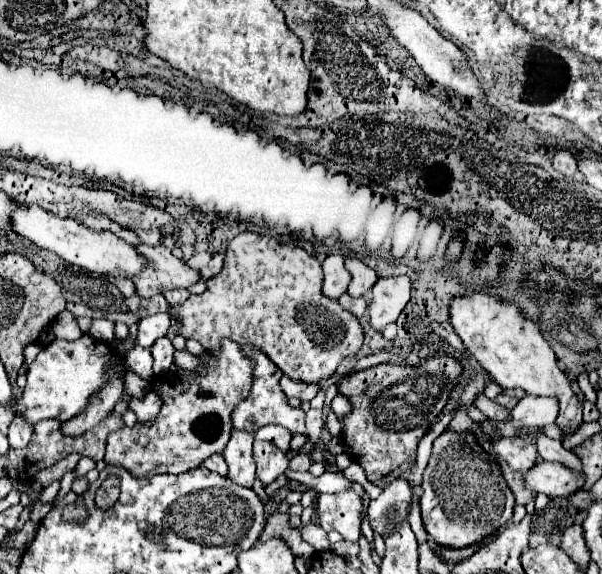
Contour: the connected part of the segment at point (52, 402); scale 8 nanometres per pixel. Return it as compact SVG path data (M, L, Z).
M83 335L77 341L55 339L49 347L43 347L41 353L35 357L35 361L29 365L25 393L17 401L17 411L21 411L29 423L37 423L41 419L57 419L63 423L63 421L79 415L87 407L91 393L95 393L103 387L103 383L107 379L107 371L105 371L107 361L113 361L117 365L117 371L121 373L121 379L127 387L127 393L133 399L141 399L147 391L147 381L133 375L123 365L123 359L111 351L113 351L113 347L93 341L87 335Z

